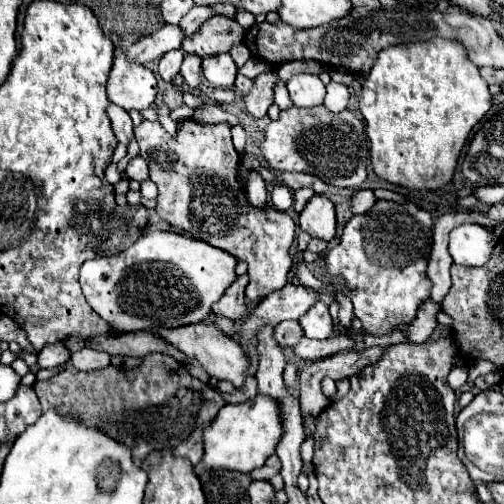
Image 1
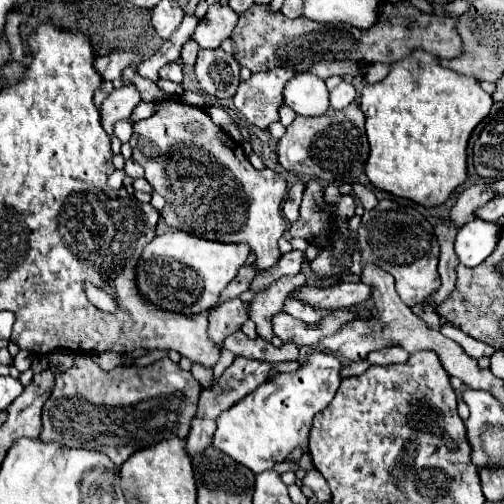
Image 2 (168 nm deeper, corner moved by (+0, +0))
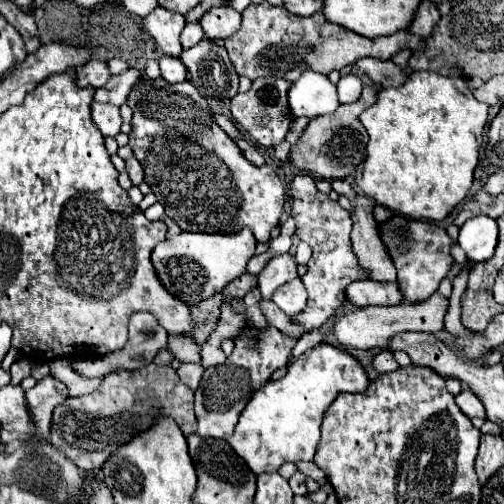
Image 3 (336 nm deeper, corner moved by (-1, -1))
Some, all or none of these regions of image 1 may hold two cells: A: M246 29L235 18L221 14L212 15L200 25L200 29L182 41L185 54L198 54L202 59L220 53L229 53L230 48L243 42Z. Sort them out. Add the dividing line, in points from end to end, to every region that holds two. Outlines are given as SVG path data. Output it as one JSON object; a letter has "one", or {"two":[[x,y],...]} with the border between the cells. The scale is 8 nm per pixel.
{"A":"one"}

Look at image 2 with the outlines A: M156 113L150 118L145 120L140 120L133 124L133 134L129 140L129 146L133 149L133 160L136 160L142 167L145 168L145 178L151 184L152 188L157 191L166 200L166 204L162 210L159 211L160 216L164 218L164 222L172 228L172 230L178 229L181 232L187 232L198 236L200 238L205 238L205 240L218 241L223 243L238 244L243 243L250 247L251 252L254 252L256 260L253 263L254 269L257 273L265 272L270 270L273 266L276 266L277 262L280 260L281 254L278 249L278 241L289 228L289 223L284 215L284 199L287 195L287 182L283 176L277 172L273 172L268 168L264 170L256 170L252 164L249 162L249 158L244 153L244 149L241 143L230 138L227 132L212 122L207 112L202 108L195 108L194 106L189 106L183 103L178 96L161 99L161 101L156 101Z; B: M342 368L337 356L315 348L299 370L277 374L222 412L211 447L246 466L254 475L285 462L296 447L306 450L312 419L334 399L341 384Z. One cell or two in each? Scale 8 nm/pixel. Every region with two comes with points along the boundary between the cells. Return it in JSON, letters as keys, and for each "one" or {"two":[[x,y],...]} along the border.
{"A":"one","B":"one"}

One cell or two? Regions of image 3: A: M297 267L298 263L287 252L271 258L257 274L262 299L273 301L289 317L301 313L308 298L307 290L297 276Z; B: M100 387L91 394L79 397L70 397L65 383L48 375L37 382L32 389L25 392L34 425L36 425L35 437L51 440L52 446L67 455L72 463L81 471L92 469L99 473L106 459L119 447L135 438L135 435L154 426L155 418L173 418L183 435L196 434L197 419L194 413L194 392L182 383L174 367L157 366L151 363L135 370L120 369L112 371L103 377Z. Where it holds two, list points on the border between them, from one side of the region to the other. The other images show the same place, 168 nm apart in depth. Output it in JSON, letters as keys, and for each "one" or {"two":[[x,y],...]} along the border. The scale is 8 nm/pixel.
{"A":{"two":[[297,278],[292,278],[279,286],[273,292],[270,299]]},"B":{"two":[[69,396],[52,412],[49,438]]}}

